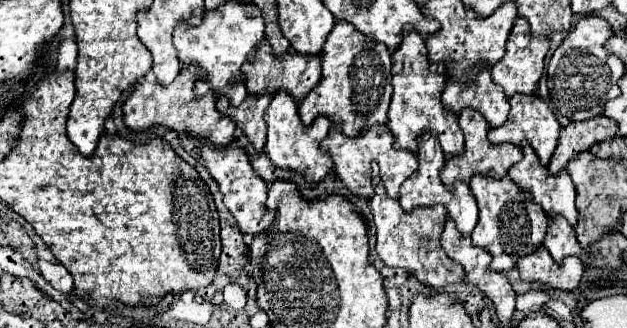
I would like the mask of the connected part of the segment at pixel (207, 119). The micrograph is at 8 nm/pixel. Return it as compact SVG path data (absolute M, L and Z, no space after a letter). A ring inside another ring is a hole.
M183 65L179 75L175 77L175 81L169 83L169 85L147 83L147 81L135 85L133 93L123 103L125 125L131 127L133 131L145 131L151 125L167 125L175 133L187 133L187 135L193 135L193 137L207 137L215 145L221 145L221 147L229 145L231 139L233 139L235 121L217 111L215 93L195 97L193 87L195 87L197 79L205 79L205 73L197 65Z

